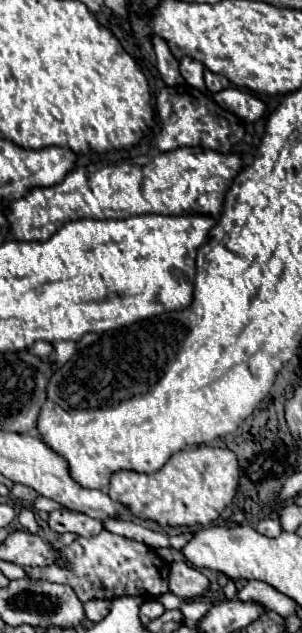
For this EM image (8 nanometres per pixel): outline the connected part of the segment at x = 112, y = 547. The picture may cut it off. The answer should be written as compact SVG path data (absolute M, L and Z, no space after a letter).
M102 530L98 536L92 538L82 538L78 536L70 546L64 548L54 548L66 562L68 566L36 566L36 568L26 568L26 576L32 580L48 580L48 582L58 582L70 586L82 602L88 600L110 600L110 598L120 598L120 596L158 596L168 592L168 572L170 566L164 562L154 548L112 534L108 530Z

